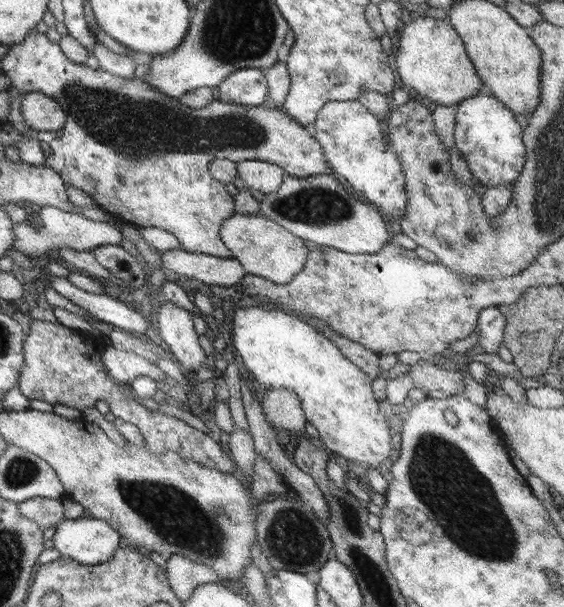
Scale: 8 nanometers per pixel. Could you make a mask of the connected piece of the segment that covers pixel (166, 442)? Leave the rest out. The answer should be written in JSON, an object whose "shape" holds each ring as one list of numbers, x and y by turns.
{"shape":[[32,320,30,334,25,338,23,346,25,362,21,366,19,388,29,400,41,399,49,405,59,403,77,408,79,411,92,408,101,400,107,403,116,418,133,423,141,430,144,445,155,456,173,450,179,456,189,458,205,467,236,477,241,476,228,450,208,434,189,426,177,417,150,410,137,402,127,393,123,382,117,382,113,376,107,374,106,366,101,360,103,352,102,344,87,331,67,328,58,322]]}

